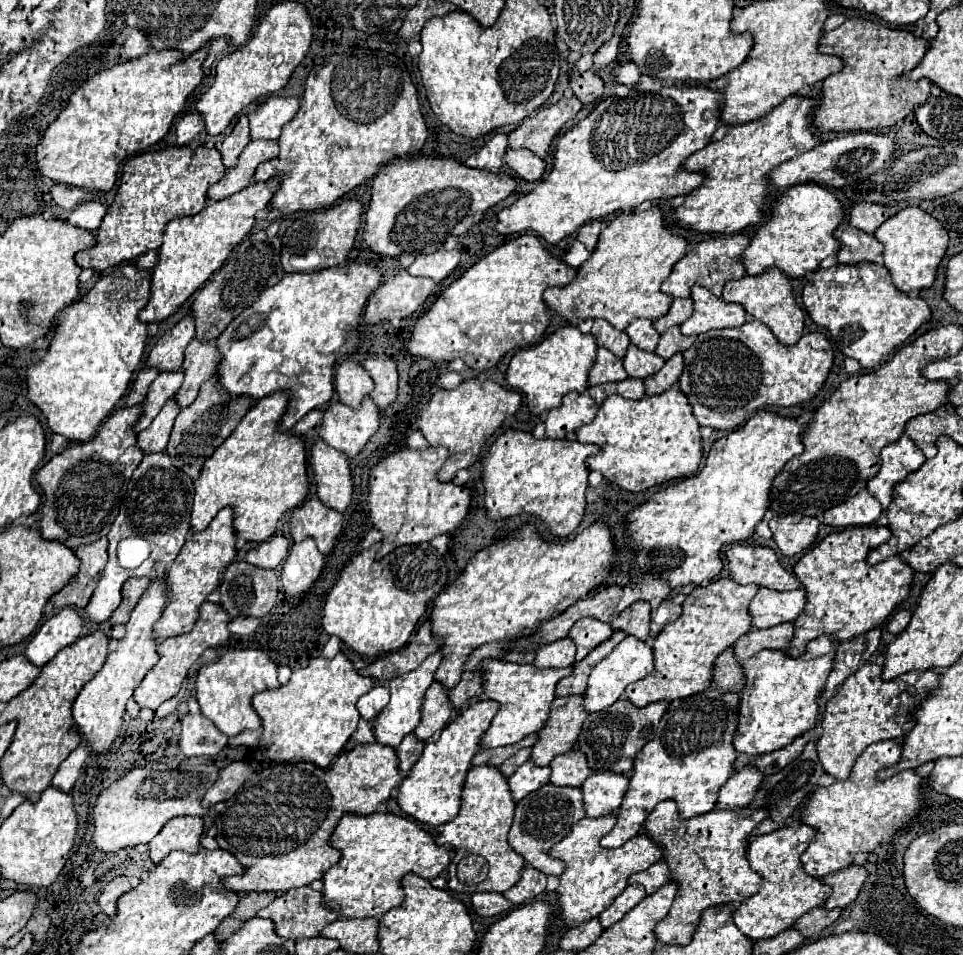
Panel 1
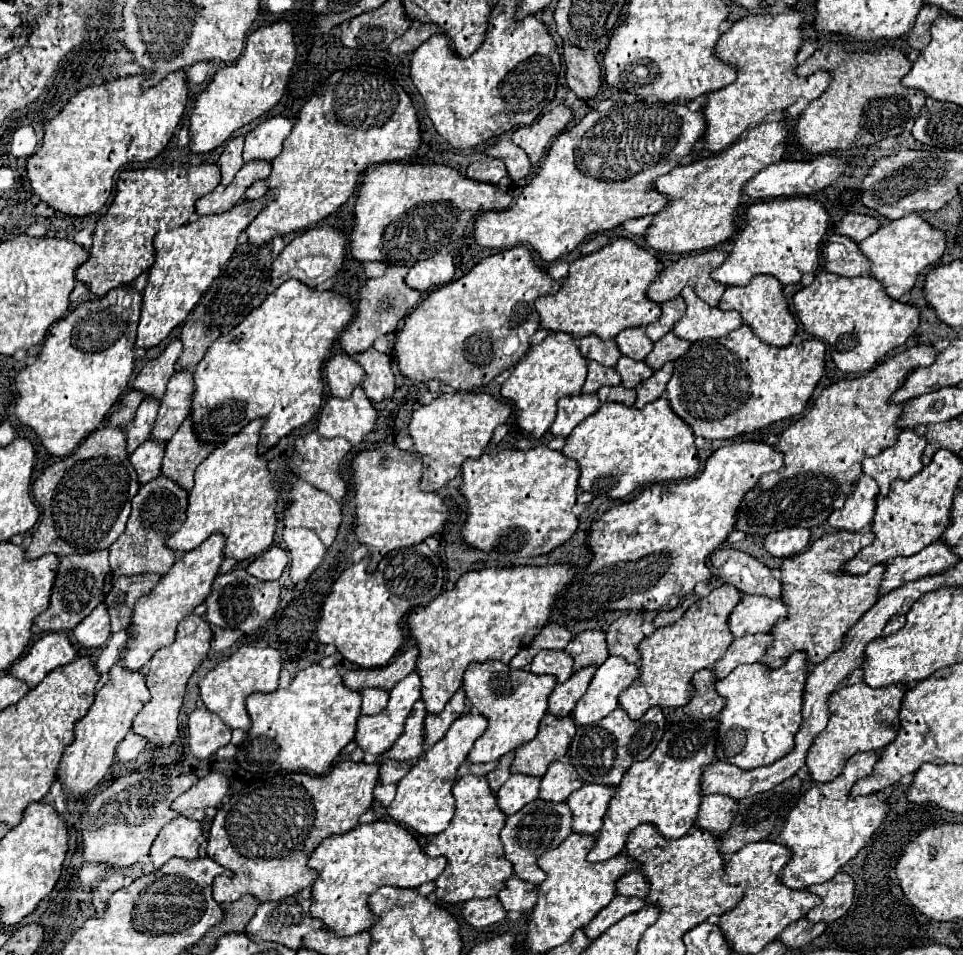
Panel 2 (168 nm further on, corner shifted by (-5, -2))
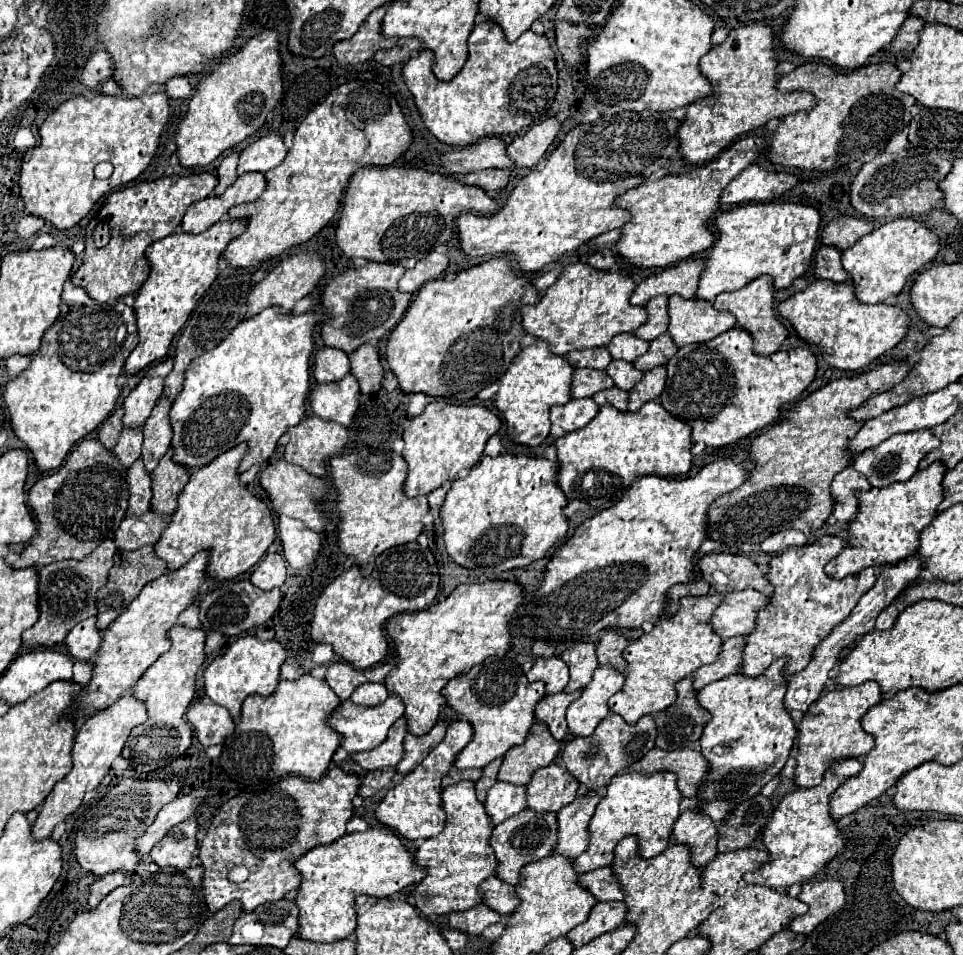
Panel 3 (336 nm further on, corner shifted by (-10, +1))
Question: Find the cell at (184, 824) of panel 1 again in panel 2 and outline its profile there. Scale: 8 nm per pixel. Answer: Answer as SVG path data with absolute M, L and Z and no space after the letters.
M175 818L171 820L155 838L155 844L151 846L151 860L155 868L161 868L169 858L183 858L183 860L195 860L199 844L197 836L201 834L201 824L187 818Z

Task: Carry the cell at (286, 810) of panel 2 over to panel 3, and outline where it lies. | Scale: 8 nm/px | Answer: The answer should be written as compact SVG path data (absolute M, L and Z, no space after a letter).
M334 767L318 781L290 775L270 785L266 791L242 793L228 799L214 815L200 847L200 865L204 867L204 895L208 909L218 911L232 901L240 901L244 911L254 911L258 905L282 899L290 891L298 889L302 877L294 867L294 861L318 845L334 843L346 833L346 823L352 819L354 811L352 799L358 795L360 781L360 775L344 773L340 767Z

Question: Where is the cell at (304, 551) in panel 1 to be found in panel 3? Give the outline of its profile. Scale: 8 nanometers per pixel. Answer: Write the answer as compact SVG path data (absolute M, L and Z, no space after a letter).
M290 517L278 519L278 537L282 541L284 557L294 571L310 567L322 547L322 539L316 531L302 525L302 521Z

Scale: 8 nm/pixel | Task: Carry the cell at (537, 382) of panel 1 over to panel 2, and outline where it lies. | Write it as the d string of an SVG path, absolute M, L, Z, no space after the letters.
M549 334L541 344L531 346L501 386L501 396L513 404L519 430L531 434L533 438L541 438L555 420L557 400L563 396L581 394L585 372L587 360L579 356L575 338L569 334Z

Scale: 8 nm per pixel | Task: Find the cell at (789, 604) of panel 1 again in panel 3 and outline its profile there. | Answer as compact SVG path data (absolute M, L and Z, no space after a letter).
M756 589L728 593L712 617L712 627L722 639L748 635L756 629L756 613L768 605L768 599Z

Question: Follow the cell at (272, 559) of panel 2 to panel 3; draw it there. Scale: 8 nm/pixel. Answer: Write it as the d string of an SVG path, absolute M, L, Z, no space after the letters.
M266 553L264 559L256 565L254 573L250 575L250 581L264 591L280 587L284 579L286 579L286 561L280 553Z

